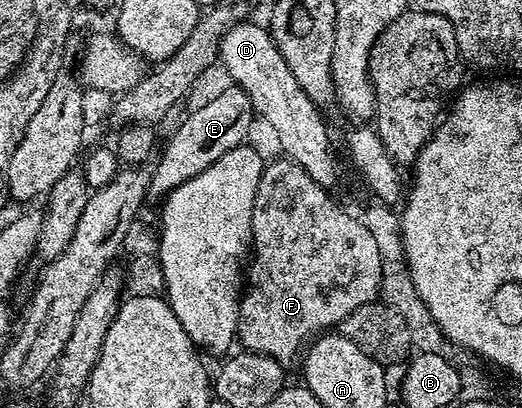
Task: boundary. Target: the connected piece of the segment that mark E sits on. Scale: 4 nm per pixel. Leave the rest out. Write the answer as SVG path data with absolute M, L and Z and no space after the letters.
M229 85L229 90L213 96L209 102L201 104L197 110L192 110L180 122L180 127L168 138L164 151L155 159L156 166L151 167L152 179L148 185L149 199L163 199L174 188L178 188L186 180L198 176L198 172L206 172L210 164L214 164L226 152L236 146L245 145L248 129L252 126L254 111L248 93L239 86Z

